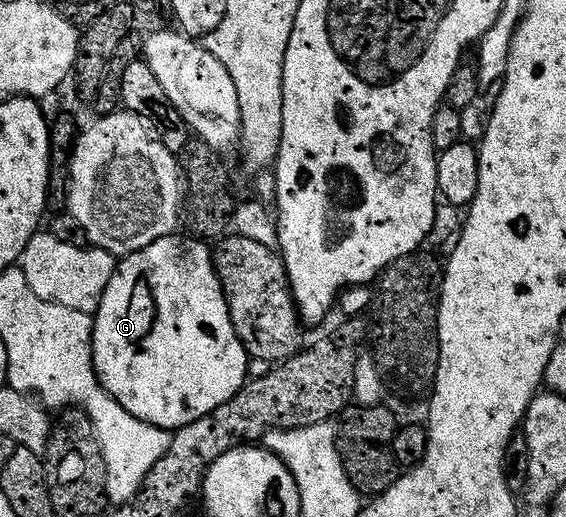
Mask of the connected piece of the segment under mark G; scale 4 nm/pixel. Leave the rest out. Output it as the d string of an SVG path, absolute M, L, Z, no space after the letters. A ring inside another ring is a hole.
M173 233L166 237L158 237L158 241L150 241L150 245L123 256L117 262L110 281L106 281L106 289L98 301L98 309L92 315L92 364L96 370L98 381L104 386L106 393L110 393L110 397L114 397L114 401L118 401L118 405L122 405L122 409L126 409L126 413L130 413L150 425L165 429L181 427L210 413L210 409L222 405L228 399L233 399L236 392L244 386L249 378L250 356L245 351L242 341L234 333L234 325L230 321L224 290L219 277L216 276L216 267L212 263L212 251L209 244L191 234L180 234Z

